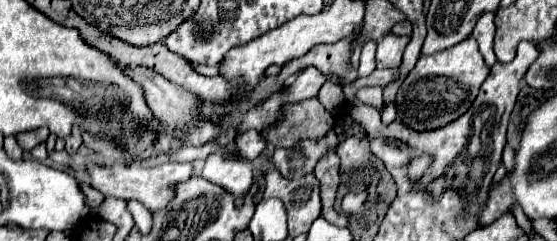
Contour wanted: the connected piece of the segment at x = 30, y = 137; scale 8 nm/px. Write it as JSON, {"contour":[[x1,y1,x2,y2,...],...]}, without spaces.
{"contour":[[39,127,35,131,25,131,25,133,19,133,17,135,17,141,19,145,25,149,25,151,31,151,35,145,39,145,41,141,45,141,49,135,49,129,47,127]]}

